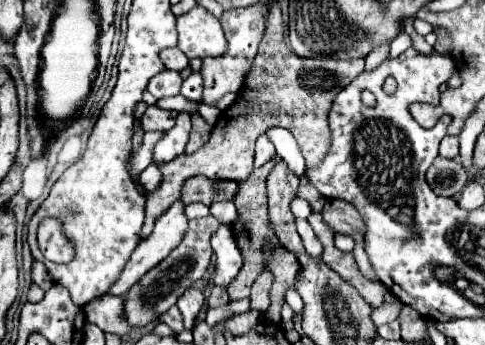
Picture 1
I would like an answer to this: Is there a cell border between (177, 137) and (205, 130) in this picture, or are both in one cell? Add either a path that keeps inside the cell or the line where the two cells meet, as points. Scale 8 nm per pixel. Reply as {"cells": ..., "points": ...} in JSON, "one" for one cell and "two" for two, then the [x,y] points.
{"cells":"two","points":[[184,154],[186,144],[189,140],[190,130],[192,129],[192,118],[190,113]]}

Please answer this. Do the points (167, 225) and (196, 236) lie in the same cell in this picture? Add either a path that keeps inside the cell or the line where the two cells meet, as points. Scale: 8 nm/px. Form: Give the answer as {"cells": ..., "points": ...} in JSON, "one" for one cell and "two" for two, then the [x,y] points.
{"cells":"two","points":[[145,275],[151,269],[157,267],[169,253],[173,252],[173,249],[181,245],[183,237],[186,237],[185,233],[187,233],[189,219]]}

